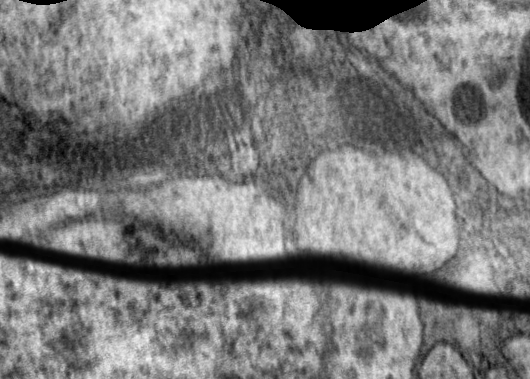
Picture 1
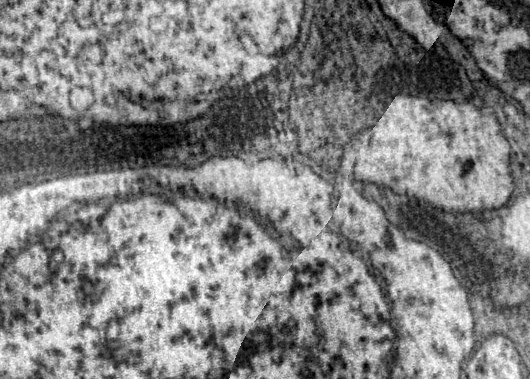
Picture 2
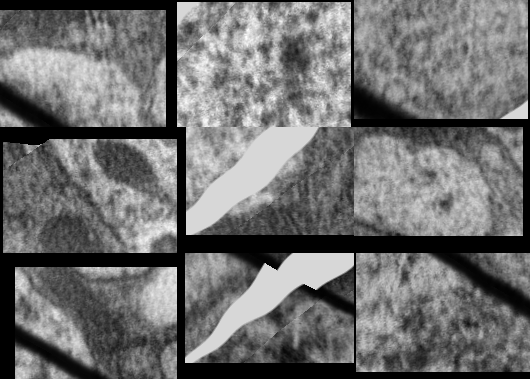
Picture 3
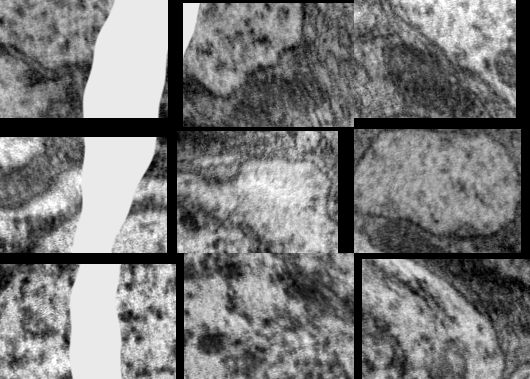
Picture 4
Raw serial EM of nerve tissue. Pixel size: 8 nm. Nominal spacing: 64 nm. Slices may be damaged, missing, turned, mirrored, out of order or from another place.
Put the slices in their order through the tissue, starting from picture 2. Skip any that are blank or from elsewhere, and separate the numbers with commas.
2, 3, 1, 4

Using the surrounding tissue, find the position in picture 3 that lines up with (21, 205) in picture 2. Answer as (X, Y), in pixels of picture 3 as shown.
(196, 262)

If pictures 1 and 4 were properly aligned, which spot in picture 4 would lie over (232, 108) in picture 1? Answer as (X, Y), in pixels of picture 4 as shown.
(310, 89)

